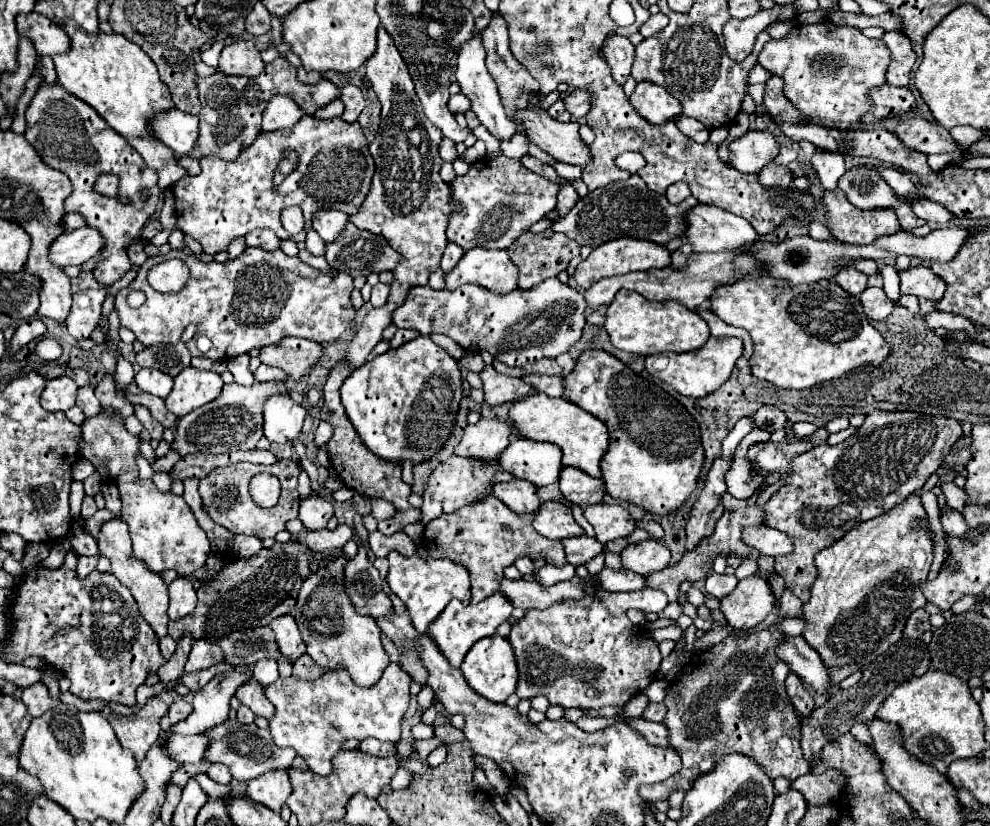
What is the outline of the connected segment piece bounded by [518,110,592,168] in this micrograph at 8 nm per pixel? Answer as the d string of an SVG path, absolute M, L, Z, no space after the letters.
M520 110L518 118L524 122L530 140L554 160L580 168L586 168L592 162L590 146L584 144L578 134L578 122L564 124L550 118L548 112L536 114L534 110Z

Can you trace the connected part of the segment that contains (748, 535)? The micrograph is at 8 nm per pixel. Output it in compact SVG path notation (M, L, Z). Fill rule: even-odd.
M768 526L748 528L748 532L744 532L744 542L752 544L754 550L768 556L788 556L794 550L794 542L788 534Z

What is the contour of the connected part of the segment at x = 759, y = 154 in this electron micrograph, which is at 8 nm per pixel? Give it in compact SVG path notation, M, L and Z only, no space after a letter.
M750 130L730 144L730 162L738 172L758 174L776 156L778 144L770 132Z

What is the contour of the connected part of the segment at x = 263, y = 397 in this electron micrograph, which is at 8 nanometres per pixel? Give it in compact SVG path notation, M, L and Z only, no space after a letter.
M284 380L270 382L254 382L252 386L240 386L236 382L224 384L220 396L206 404L204 408L196 408L188 416L182 416L176 430L176 440L172 444L180 456L196 454L196 452L232 452L232 450L252 450L262 438L262 422L264 422L264 404L274 394L288 394Z

